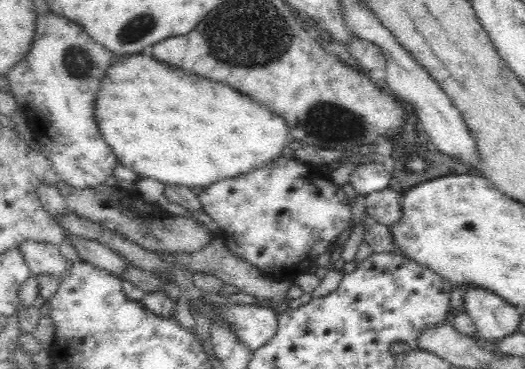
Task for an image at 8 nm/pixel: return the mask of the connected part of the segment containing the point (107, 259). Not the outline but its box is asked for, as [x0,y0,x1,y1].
[68,233,129,280]

